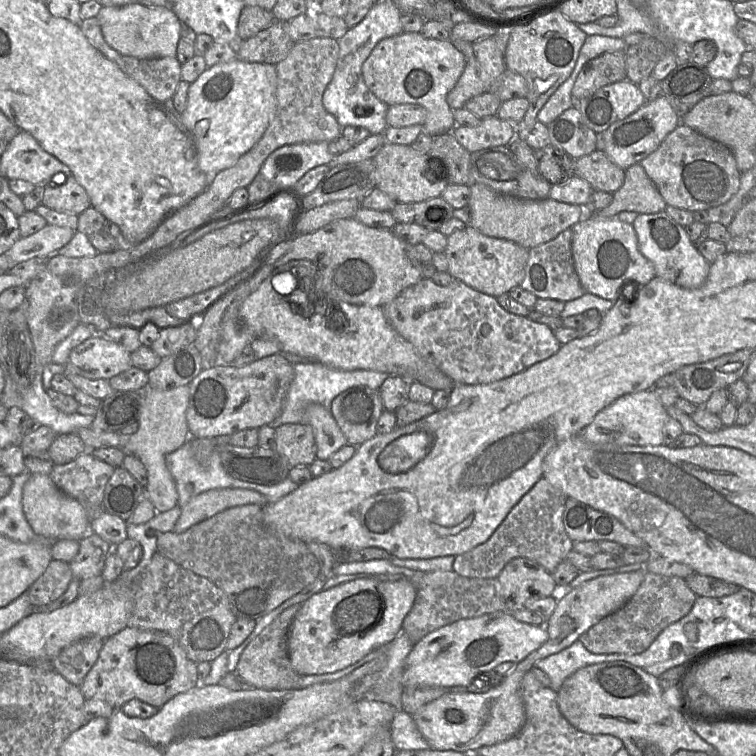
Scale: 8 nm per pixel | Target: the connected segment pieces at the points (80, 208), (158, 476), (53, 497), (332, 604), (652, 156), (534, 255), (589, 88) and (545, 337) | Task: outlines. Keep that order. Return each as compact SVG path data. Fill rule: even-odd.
M73 176L66 177L61 185L44 188L41 204L57 212L80 215L91 207L89 196Z
M183 385L169 390L147 387L142 391L141 408L138 417L138 431L130 435L123 450L137 457L145 466L148 483L145 494L158 513L171 510L178 505L176 483L166 466L166 456L182 447L189 439L186 410L190 398L190 386Z
M30 475L23 486L22 507L28 523L38 535L49 539L80 541L89 532L89 518L85 508L61 491L48 475Z
M406 578L396 582L357 579L314 594L301 605L288 631L292 668L300 676L333 673L386 646L402 632L402 623L414 604L416 592L415 586Z
M682 123L639 163L668 206L691 212L726 203L740 187L742 173L738 170L732 151Z
M566 229L554 239L529 249L525 276L520 286L537 298L568 302L581 297L586 291L582 287L574 268L572 257L572 229Z
M625 50L605 52L587 61L581 68L571 91L574 104L598 89L626 79Z
M422 278L382 307L386 320L417 352L431 360L455 385L488 384L526 370L554 355L561 347L554 331L527 316L516 315L500 306L497 298L479 292L460 280L439 286Z

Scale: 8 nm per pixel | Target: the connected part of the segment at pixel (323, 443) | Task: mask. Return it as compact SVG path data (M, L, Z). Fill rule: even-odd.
M311 403L306 407L303 423L309 424L313 429L317 444L316 458L320 460L329 459L348 444L330 409L320 404Z

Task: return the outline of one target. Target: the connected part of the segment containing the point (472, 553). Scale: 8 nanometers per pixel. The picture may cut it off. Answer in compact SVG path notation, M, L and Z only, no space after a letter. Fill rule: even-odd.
M541 478L511 509L486 542L455 556L452 570L469 578L496 578L510 560L524 557L536 561L552 574L574 545L562 519L567 498L548 480Z

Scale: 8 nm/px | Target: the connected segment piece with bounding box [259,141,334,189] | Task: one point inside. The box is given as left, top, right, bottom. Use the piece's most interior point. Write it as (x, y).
(286, 165)

